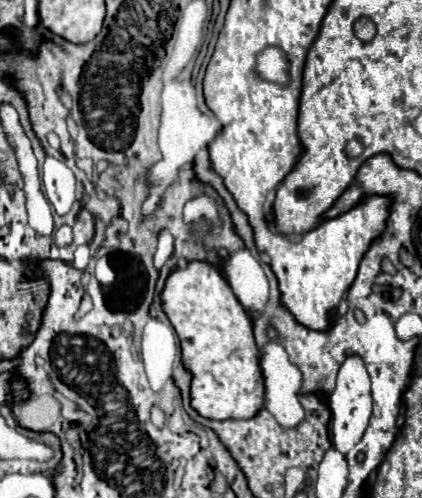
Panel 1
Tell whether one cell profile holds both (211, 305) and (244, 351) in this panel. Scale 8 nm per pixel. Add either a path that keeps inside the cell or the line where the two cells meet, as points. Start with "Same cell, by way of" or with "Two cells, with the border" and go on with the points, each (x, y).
Same cell, by way of (235, 334)

